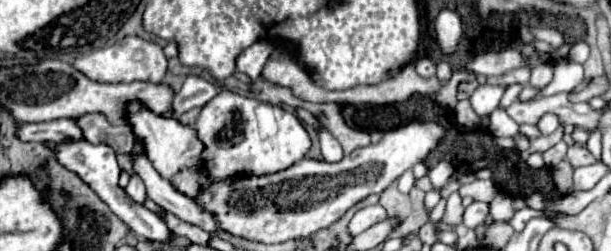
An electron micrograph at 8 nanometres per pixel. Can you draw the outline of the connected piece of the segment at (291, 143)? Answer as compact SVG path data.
M229 91L217 93L203 107L195 121L195 129L205 143L203 157L207 159L207 181L227 179L241 171L249 175L275 173L303 159L311 147L305 127L291 111Z

